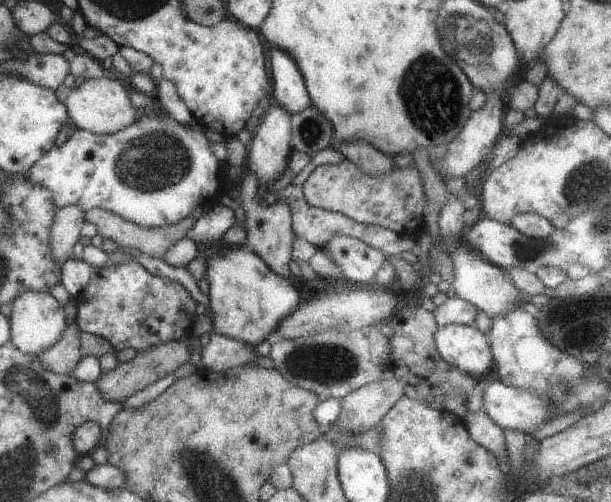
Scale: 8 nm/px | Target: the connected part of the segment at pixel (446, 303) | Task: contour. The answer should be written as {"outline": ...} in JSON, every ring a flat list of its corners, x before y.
{"outline":[[448,294,442,304,436,306,432,312,437,326,448,324,468,326,471,321,475,321,478,310,477,307,458,296]]}

